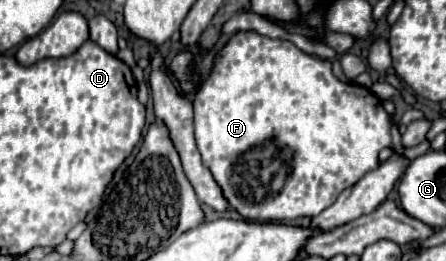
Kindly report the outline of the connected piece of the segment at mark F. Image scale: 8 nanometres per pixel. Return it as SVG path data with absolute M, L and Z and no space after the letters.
M241 31L223 47L219 59L215 61L213 71L201 83L199 91L193 97L195 109L195 141L199 151L203 153L203 163L213 173L215 181L223 189L225 199L247 219L247 221L295 221L299 217L317 217L323 209L335 203L341 191L353 187L365 173L377 167L379 151L391 145L391 131L389 131L389 115L383 109L381 101L365 87L355 83L341 83L331 73L331 61L319 59L299 51L291 41L269 39L257 35L255 31Z

